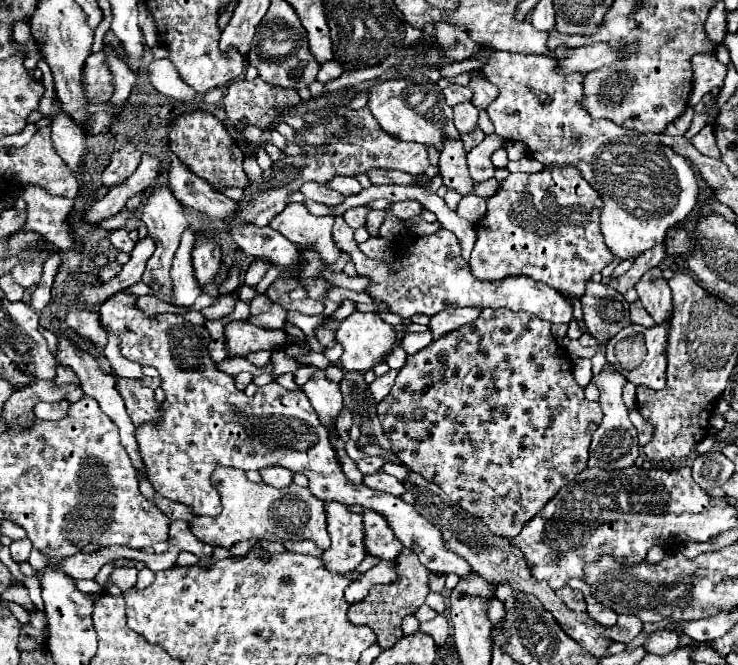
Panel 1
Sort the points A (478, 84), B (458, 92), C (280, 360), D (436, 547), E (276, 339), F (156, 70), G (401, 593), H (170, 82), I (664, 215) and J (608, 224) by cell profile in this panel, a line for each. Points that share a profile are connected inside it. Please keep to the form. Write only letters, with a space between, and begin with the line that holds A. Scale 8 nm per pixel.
A
B
C
D
E
F H
G
I J

